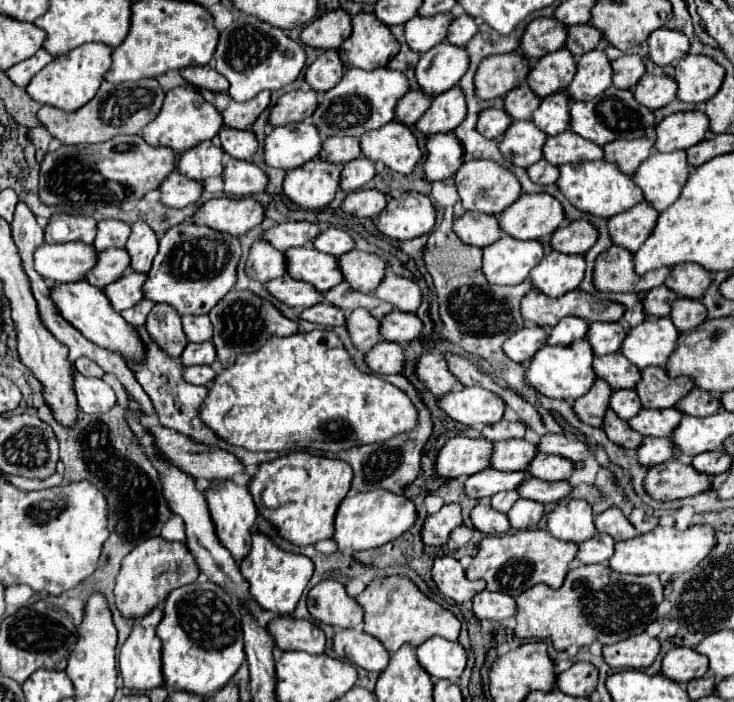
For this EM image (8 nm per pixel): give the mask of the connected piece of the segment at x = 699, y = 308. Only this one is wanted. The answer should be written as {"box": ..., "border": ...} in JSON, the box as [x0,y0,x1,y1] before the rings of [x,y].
{"box":[670,298,706,332],"border":[[[676,298],[672,304],[670,320],[678,328],[678,332],[686,332],[686,330],[692,330],[706,320],[706,308],[700,300]]]}

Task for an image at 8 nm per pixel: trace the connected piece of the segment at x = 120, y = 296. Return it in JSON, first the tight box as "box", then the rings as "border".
{"box":[104,270,146,312],"border":[[[130,270],[114,284],[108,284],[104,288],[104,294],[110,300],[112,308],[116,312],[122,312],[126,308],[132,308],[134,304],[138,304],[144,298],[144,294],[142,294],[144,282],[146,282],[146,274],[138,274],[138,272]]]}

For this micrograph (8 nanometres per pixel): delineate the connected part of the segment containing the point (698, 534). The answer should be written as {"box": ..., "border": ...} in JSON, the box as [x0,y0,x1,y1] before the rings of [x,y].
{"box":[610,526,714,574],"border":[[[656,526],[648,534],[640,534],[632,540],[616,542],[614,556],[610,558],[610,568],[622,574],[682,574],[694,568],[702,558],[706,558],[714,546],[714,530],[710,526],[690,526],[684,532],[676,528]]]}

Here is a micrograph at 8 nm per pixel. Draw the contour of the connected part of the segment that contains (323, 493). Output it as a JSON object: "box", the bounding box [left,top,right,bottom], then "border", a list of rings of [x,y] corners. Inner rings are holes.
{"box":[248,452,352,546],"border":[[[308,452],[282,454],[270,462],[262,462],[252,476],[248,490],[258,512],[278,530],[282,538],[296,546],[308,546],[318,540],[332,538],[334,516],[338,504],[348,494],[352,470],[342,460],[310,456]]]}

